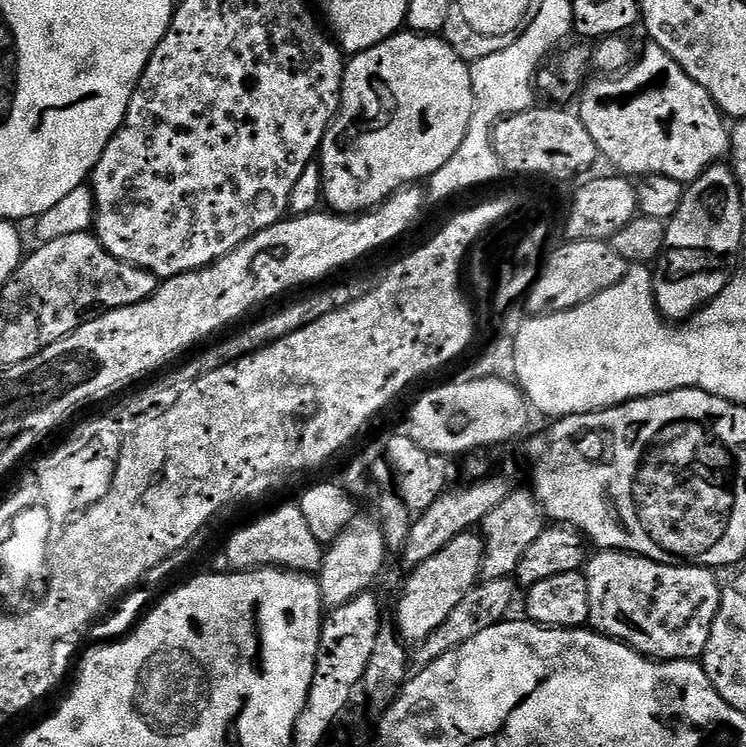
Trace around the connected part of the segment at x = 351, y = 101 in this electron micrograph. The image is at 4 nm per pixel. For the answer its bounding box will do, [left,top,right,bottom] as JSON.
[320,30,475,214]

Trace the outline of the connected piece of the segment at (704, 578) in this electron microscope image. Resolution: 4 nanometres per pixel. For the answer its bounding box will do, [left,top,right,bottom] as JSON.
[583,550,722,662]

